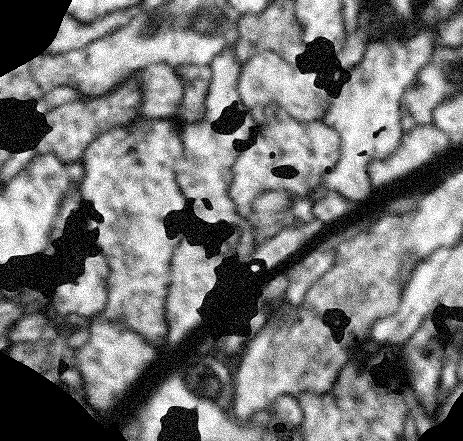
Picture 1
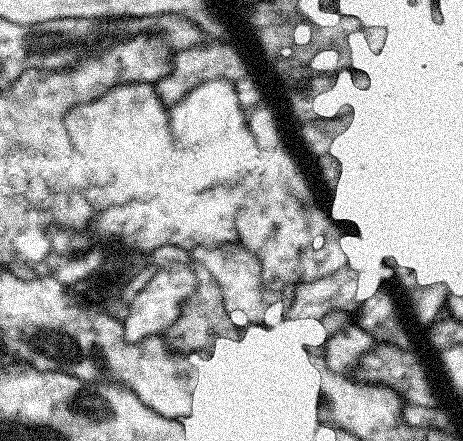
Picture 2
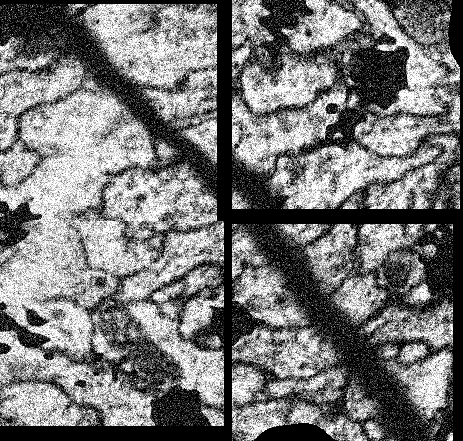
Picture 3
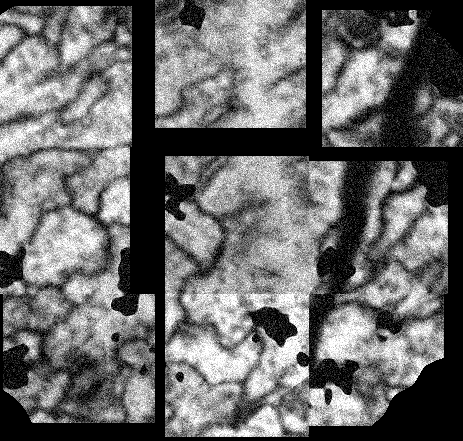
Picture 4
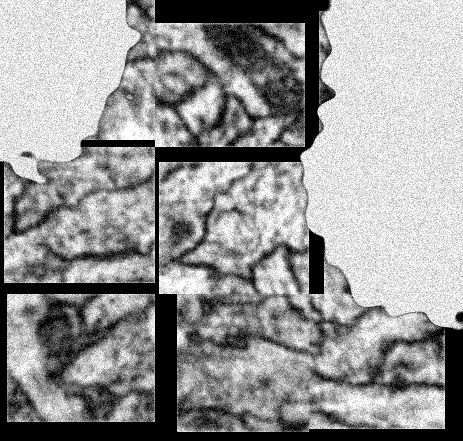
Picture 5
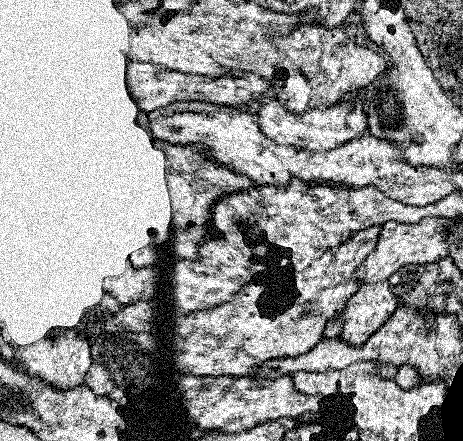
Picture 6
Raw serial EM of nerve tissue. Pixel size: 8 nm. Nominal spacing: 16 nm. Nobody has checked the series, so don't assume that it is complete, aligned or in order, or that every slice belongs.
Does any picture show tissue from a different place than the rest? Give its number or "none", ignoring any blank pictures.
none

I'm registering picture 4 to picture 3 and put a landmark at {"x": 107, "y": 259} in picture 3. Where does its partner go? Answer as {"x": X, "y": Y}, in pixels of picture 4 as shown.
{"x": 221, "y": 371}

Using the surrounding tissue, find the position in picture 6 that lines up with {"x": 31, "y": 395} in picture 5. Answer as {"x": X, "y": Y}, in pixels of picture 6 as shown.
{"x": 413, "y": 49}

